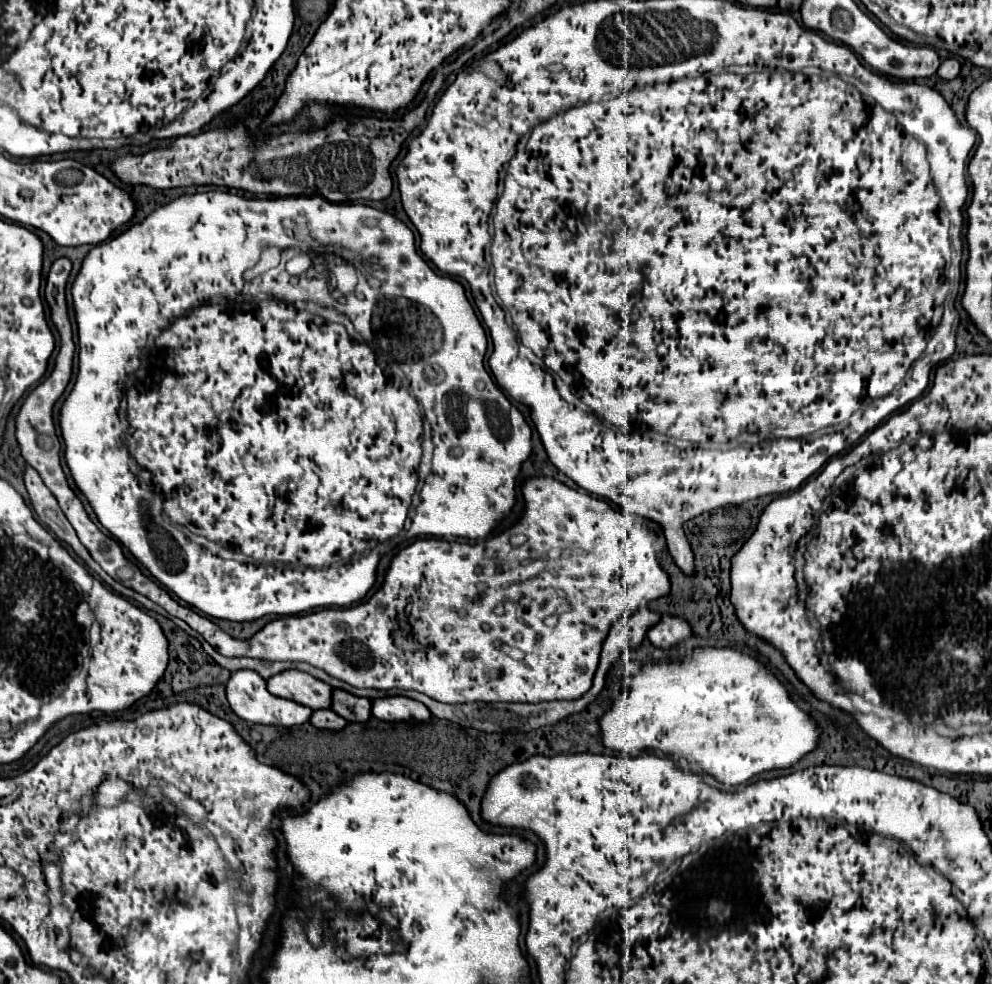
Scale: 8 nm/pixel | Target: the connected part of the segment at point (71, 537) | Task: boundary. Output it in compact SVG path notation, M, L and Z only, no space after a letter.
M26 466L24 470L24 486L28 490L28 496L30 496L30 502L32 502L32 508L34 512L38 514L38 520L48 526L60 540L64 540L66 544L70 544L70 548L112 588L112 590L118 590L118 582L114 582L106 572L102 572L102 568L92 560L92 556L88 554L88 550L80 544L74 528L70 526L70 522L66 520L66 516L62 514L54 494L44 486L42 478L38 476L38 472L32 468L32 466Z

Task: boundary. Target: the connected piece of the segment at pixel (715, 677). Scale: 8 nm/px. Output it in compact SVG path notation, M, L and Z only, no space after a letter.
M702 646L702 648L692 648L688 650L688 658L684 662L664 662L664 664L646 664L640 668L640 672L636 674L626 674L624 676L624 686L630 690L630 694L622 692L616 702L612 704L610 710L604 712L604 716L600 718L600 742L602 746L610 748L622 756L640 756L644 750L658 750L664 756L670 756L672 760L684 758L690 764L696 764L700 768L702 774L708 774L712 778L716 778L718 784L722 786L740 786L746 784L748 780L752 780L754 776L762 774L762 772L770 772L770 770L784 770L784 768L792 768L794 764L798 764L804 756L808 756L810 752L814 752L820 744L820 736L822 736L822 728L818 726L818 722L814 718L810 718L802 708L796 706L796 702L790 698L788 688L772 674L770 668L766 668L766 664L762 664L758 658L744 654L740 650L722 646Z

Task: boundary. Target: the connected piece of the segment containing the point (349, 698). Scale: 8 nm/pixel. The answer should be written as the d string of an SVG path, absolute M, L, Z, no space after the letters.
M332 690L332 706L330 706L338 716L346 718L348 722L366 722L366 718L370 718L370 700L368 698L358 698L350 692Z

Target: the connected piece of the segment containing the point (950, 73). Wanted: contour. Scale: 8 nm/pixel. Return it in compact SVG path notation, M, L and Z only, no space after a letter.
M948 58L942 62L942 66L938 68L938 76L944 80L954 80L960 74L960 62L956 58Z

